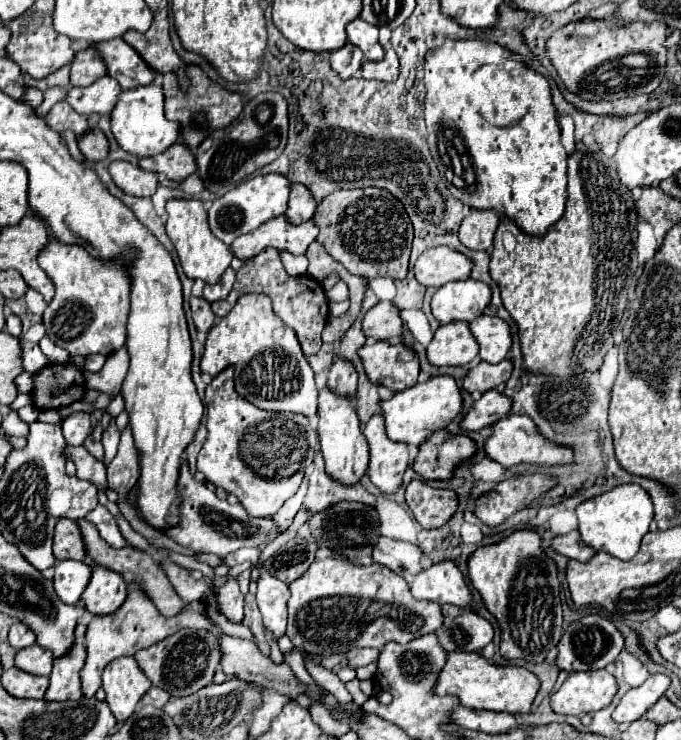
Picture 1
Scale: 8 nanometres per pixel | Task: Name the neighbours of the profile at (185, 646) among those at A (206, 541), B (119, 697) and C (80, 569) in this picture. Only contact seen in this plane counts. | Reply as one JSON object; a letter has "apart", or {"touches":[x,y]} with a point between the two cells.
{"A":"apart","B":{"touches":[141,670]},"C":"apart"}

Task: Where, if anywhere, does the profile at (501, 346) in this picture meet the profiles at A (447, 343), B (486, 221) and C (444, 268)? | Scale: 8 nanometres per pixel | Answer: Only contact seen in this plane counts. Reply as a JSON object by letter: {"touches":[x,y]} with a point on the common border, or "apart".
{"A":{"touches":[473,337]},"B":"apart","C":"apart"}

